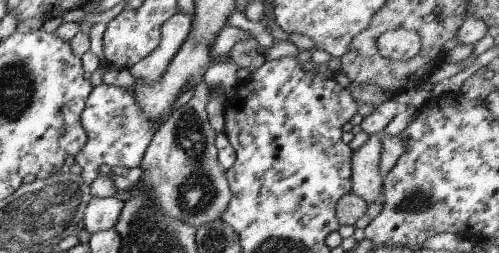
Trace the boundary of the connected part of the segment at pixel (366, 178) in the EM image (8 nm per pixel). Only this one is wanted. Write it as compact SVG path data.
M371 134L366 143L363 143L356 151L352 151L350 158L350 192L363 199L367 205L381 196L382 178L379 176L378 171L381 143L378 136Z

